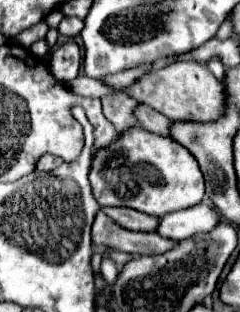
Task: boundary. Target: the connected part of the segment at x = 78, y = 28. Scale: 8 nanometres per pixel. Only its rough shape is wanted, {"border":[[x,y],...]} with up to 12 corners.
{"border":[[64,18],[58,32],[76,36],[82,32],[84,22],[80,18]]}

